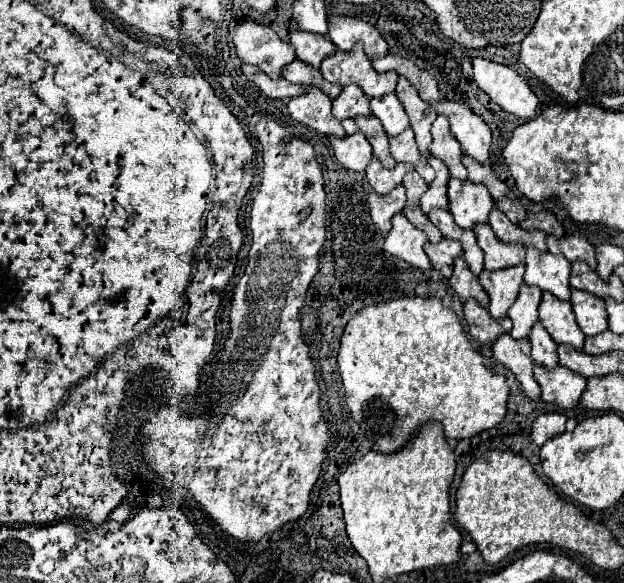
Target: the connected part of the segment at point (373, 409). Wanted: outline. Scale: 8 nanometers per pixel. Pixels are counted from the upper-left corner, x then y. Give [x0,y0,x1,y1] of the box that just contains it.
[338,296,506,454]

